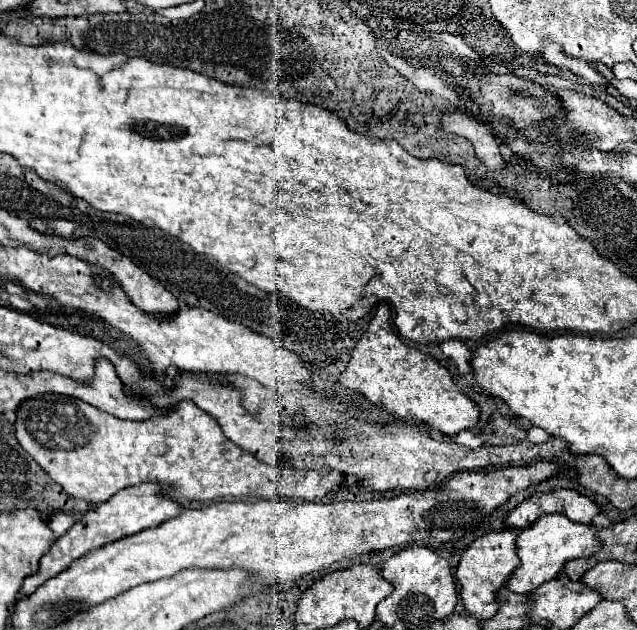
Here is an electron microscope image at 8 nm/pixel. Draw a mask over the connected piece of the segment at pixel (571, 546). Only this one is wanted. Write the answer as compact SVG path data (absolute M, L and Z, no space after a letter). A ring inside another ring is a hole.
M553 513L537 519L531 527L523 529L517 535L515 547L517 547L517 557L521 565L513 571L513 577L509 577L505 587L513 593L529 593L535 587L543 585L545 581L557 577L557 573L563 569L567 559L589 557L601 549L601 543L597 541L597 529L593 525L573 523L561 513Z

